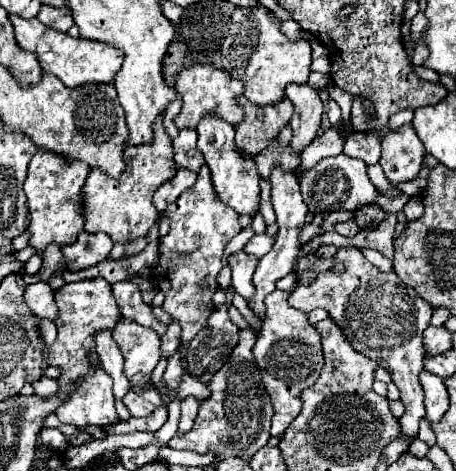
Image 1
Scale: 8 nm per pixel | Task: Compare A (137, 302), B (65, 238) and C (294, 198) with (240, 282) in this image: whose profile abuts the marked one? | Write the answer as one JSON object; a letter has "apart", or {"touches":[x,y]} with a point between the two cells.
{"A":"apart","B":"apart","C":{"touches":[254,283]}}

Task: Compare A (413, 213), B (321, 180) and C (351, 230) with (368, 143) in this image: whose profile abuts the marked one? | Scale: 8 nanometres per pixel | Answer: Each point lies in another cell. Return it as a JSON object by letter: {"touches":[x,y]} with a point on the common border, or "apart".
{"A":"apart","B":{"touches":[355,158]},"C":"apart"}

